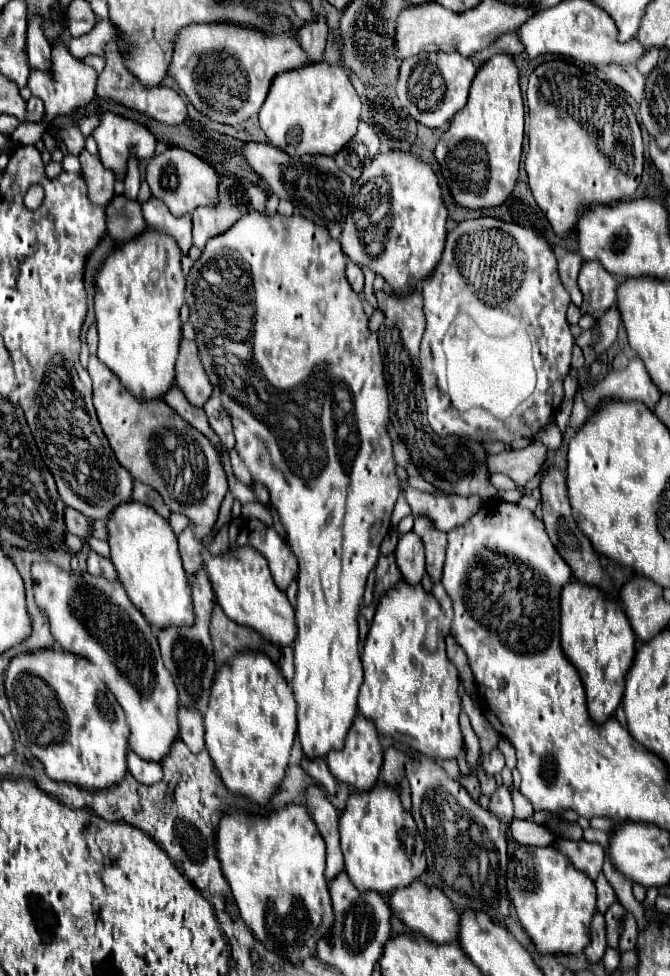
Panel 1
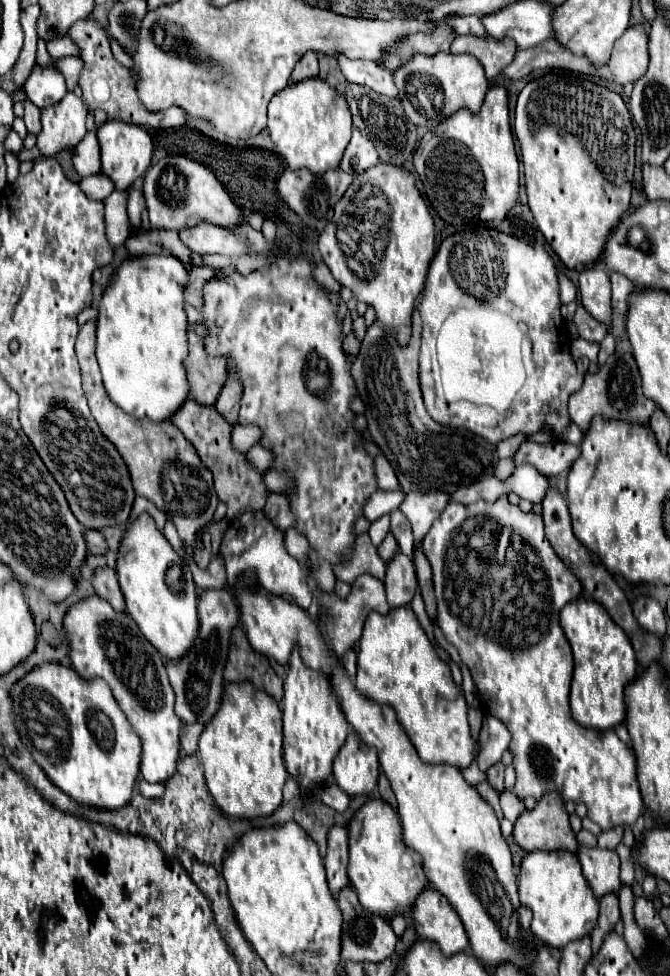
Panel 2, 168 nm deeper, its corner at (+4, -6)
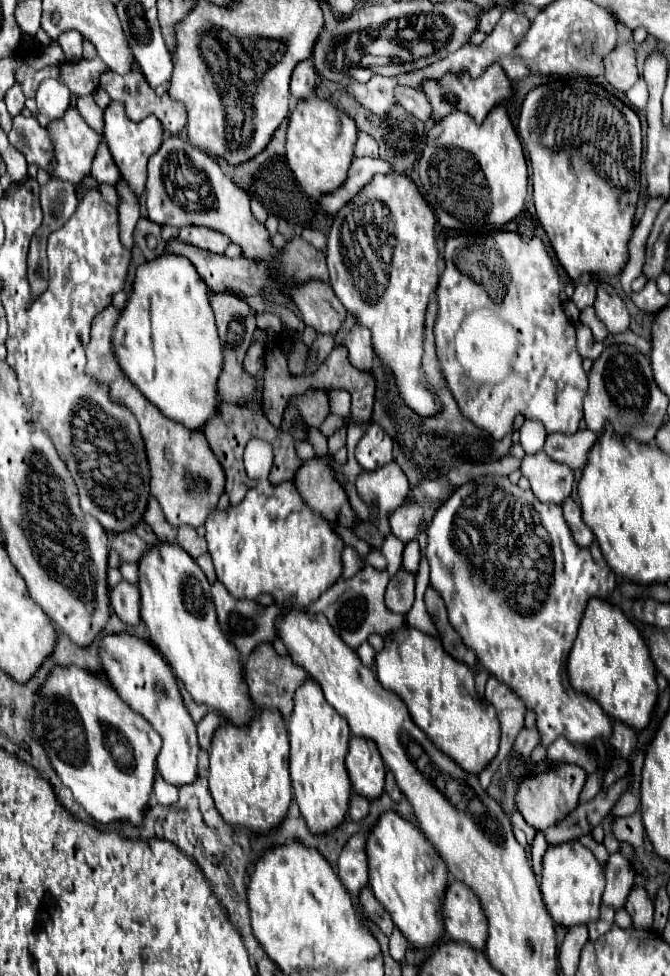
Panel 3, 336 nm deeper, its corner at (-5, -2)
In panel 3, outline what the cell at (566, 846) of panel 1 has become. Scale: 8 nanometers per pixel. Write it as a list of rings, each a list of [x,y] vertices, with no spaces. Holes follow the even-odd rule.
[[[613,853],[605,867],[605,877],[607,877],[607,885],[601,901],[613,909],[621,909],[627,901],[629,891],[633,889],[635,871],[621,853]]]

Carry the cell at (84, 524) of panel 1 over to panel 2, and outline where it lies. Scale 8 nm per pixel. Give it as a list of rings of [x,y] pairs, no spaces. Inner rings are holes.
[[[86,529],[86,531],[84,531],[84,539],[86,539],[86,547],[88,547],[88,551],[90,551],[92,555],[100,555],[100,553],[106,553],[106,551],[108,551],[102,531]]]

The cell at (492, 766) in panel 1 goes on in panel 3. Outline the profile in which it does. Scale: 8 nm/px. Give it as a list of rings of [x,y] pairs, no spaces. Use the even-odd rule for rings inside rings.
[[[493,675],[487,681],[485,699],[495,707],[497,719],[501,723],[501,747],[499,747],[495,761],[479,775],[479,783],[483,789],[487,789],[493,773],[499,767],[499,763],[511,753],[513,741],[515,741],[519,729],[523,727],[523,721],[525,721],[525,703],[515,695],[515,691],[511,691],[505,683],[501,683]]]

